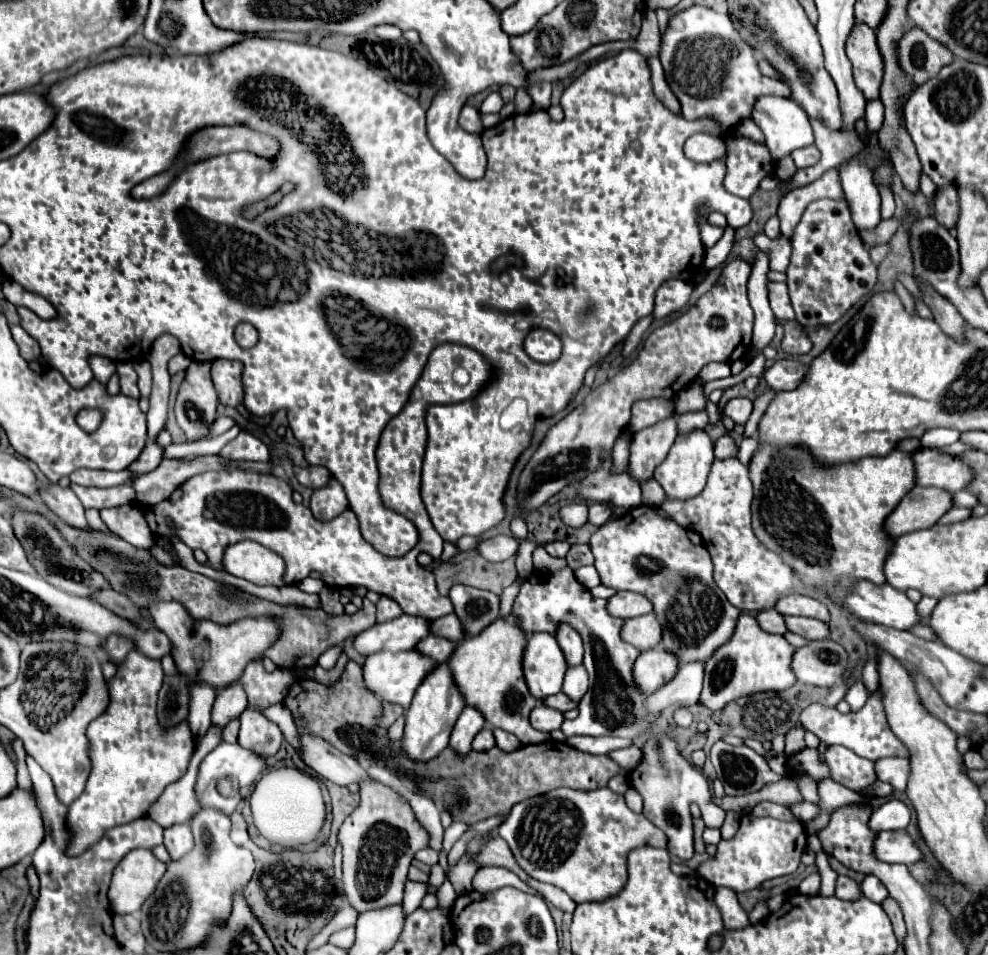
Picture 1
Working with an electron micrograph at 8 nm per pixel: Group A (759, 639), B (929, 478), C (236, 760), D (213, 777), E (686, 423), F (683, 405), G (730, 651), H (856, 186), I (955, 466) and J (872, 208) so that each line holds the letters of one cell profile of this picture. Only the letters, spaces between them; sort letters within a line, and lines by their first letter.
A G
B I
C D
E
F
H J

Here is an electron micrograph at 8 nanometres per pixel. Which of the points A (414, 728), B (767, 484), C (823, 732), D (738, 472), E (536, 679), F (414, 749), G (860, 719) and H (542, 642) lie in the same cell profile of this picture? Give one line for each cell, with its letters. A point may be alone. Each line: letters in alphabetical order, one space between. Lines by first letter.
A F
B
C G
D
E H

